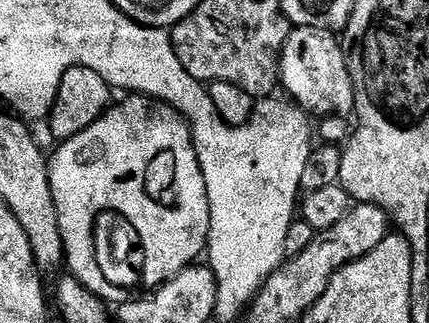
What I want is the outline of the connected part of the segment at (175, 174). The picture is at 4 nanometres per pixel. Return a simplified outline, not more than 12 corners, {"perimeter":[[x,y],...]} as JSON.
{"perimeter":[[128,95],[51,154],[66,265],[105,303],[205,252],[188,120]]}

